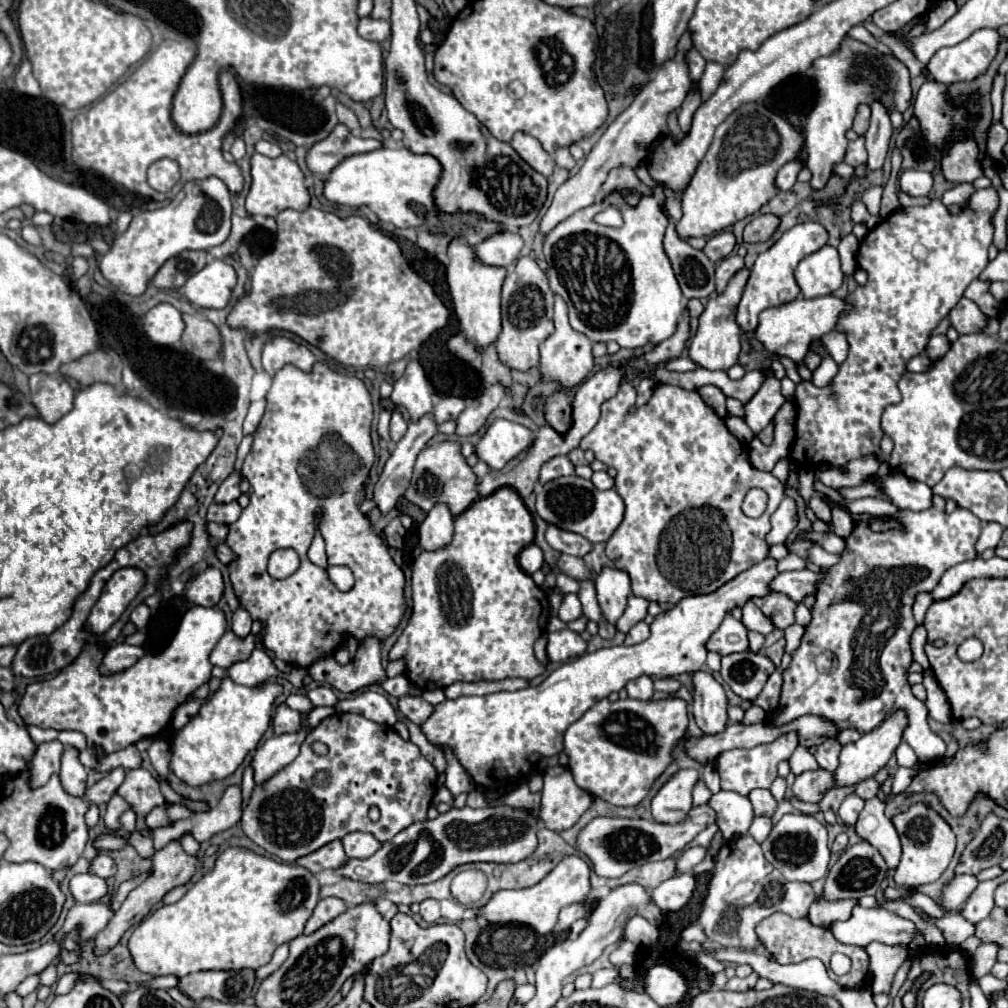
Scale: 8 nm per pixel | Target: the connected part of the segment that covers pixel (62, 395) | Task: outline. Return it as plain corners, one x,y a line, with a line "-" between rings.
36,373
30,375
30,397
42,419
54,423
72,409
74,389
64,377

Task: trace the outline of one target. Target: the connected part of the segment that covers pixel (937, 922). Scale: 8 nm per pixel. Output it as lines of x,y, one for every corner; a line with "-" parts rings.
914,909
916,913
918,913
918,917
924,921
924,923
928,923
928,925
934,925
934,927
938,927
942,933
944,933
944,939
948,941
948,943
962,943
964,939
968,939
974,931
976,931
976,925
972,925
972,923
968,923
962,915
958,915
958,913
946,913
944,917
930,917
930,915
926,915
922,909

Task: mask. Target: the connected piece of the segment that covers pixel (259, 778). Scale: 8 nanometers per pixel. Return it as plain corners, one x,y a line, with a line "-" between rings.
302,713
302,727
296,733
284,733
266,739
254,753
252,765
254,765
254,779
256,783
264,783
272,775
276,775
284,765
292,763
296,755
300,753
300,745
304,743
308,731
312,727
308,725
308,715

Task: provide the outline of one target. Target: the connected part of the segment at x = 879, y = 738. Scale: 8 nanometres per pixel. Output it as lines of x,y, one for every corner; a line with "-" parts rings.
898,709
880,727
864,733
856,743
844,745
840,753
840,767
836,769
836,785
854,785
868,777
874,777
894,755
896,747
902,741
902,733
906,731
906,727
908,727
908,713
904,709

